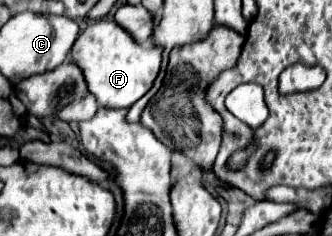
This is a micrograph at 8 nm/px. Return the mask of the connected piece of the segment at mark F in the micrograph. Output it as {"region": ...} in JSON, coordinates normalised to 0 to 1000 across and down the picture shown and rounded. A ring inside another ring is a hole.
{"region":[[[319,81],[277,89],[235,148],[217,233],[223,267],[253,301],[265,386],[289,411],[301,453],[331,462],[386,462],[404,445],[458,369],[488,267],[488,199],[464,182],[452,182],[452,199],[410,182],[380,123],[367,123],[349,89]]]}

